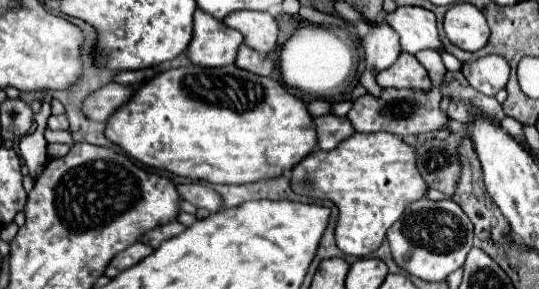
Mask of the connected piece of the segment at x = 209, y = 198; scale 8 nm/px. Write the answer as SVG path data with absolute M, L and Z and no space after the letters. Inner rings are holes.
M178 185L176 187L180 197L190 201L194 207L204 207L208 211L218 211L220 209L220 197L216 191L204 187L204 185Z

